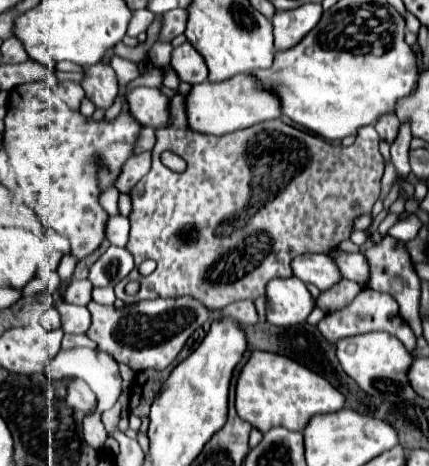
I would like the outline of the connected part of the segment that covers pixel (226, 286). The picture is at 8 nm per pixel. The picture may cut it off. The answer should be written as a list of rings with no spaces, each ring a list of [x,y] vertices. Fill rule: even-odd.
[[[175,95],[171,97],[169,101],[169,115],[173,115],[173,121],[169,121],[169,125],[165,129],[157,129],[155,131],[155,137],[157,137],[157,143],[155,143],[155,151],[153,151],[153,165],[151,165],[151,171],[145,175],[145,179],[141,179],[131,191],[131,207],[133,211],[129,213],[129,223],[131,223],[131,231],[129,231],[129,241],[125,245],[125,249],[133,255],[135,259],[135,265],[141,265],[145,259],[155,259],[157,263],[157,269],[143,277],[137,267],[123,279],[115,285],[115,295],[119,299],[123,299],[125,303],[139,303],[139,301],[145,301],[145,299],[159,299],[159,297],[183,297],[183,295],[189,295],[193,299],[199,299],[207,309],[223,309],[225,305],[229,303],[235,303],[235,301],[241,301],[241,299],[257,299],[261,295],[265,295],[265,285],[275,279],[275,277],[291,277],[291,259],[297,257],[297,255],[303,255],[303,253],[327,253],[329,249],[337,247],[339,241],[343,239],[349,239],[349,233],[351,233],[351,223],[357,215],[361,213],[371,213],[371,207],[373,203],[379,199],[379,185],[381,185],[381,175],[383,175],[383,167],[385,167],[385,161],[383,161],[383,155],[379,153],[379,135],[375,131],[373,125],[369,127],[361,127],[361,131],[357,131],[357,139],[351,147],[343,147],[343,145],[331,145],[329,141],[321,139],[319,135],[313,135],[313,133],[307,133],[307,131],[301,131],[297,127],[291,127],[291,125],[285,125],[281,119],[273,119],[273,121],[263,121],[263,123],[257,123],[253,127],[247,127],[247,129],[241,129],[241,131],[233,131],[233,133],[227,133],[223,137],[213,137],[213,135],[201,135],[201,133],[195,133],[187,127],[187,119],[185,119],[185,95]],[[265,131],[265,147],[269,149],[263,149],[267,153],[267,167],[269,167],[269,185],[257,185],[257,191],[255,187],[251,187],[249,183],[253,181],[253,171],[249,169],[249,159],[247,159],[247,149],[249,145],[257,139],[257,135]],[[163,151],[173,151],[177,153],[179,157],[185,159],[187,163],[187,169],[183,173],[173,173],[171,169],[167,169],[163,163],[161,163],[161,153]],[[129,281],[139,281],[139,291],[137,295],[127,295],[125,293],[125,285]]]

